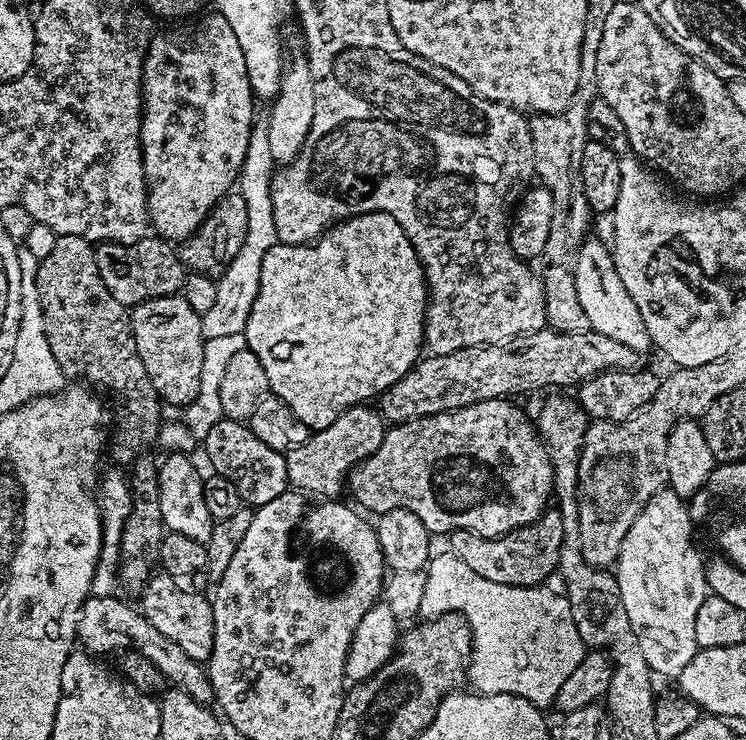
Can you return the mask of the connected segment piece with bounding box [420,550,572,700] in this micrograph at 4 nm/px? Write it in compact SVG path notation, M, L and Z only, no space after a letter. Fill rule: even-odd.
M444 550L441 556L433 555L426 565L426 590L422 590L420 616L435 618L446 615L447 612L456 612L464 617L472 633L472 655L468 662L466 680L469 685L472 683L476 687L473 689L479 695L510 694L529 700L536 698L536 686L546 686L548 674L542 668L542 644L536 642L538 636L542 636L540 632L550 630L550 620L564 620L564 614L572 616L572 612L566 612L566 605L570 603L569 597L547 592L546 588L516 588L514 585L486 581L481 575L474 574L466 563L453 556L450 551Z

